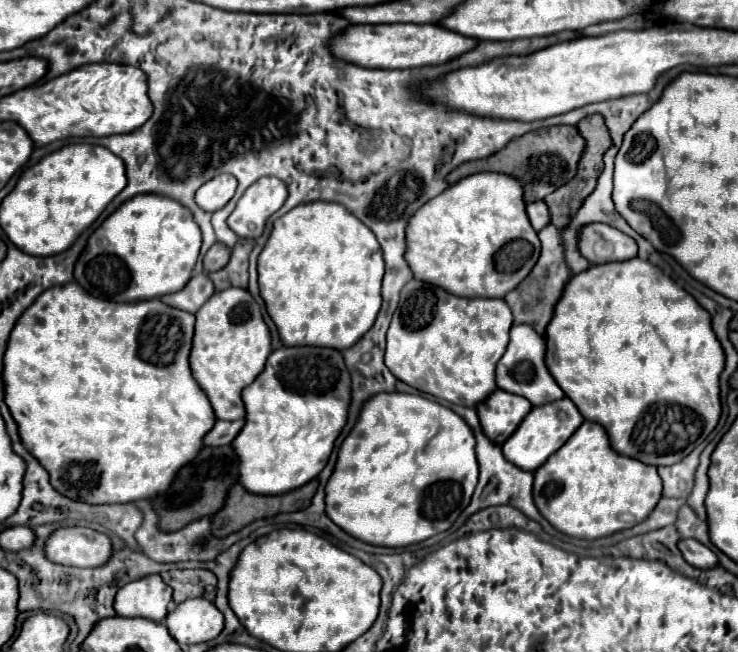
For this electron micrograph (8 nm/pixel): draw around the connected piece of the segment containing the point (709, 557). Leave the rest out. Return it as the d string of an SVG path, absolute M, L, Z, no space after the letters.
M681 538L677 542L677 548L681 550L683 558L695 568L711 568L713 564L717 564L717 556L707 546L703 546L693 538L687 538L687 540Z

